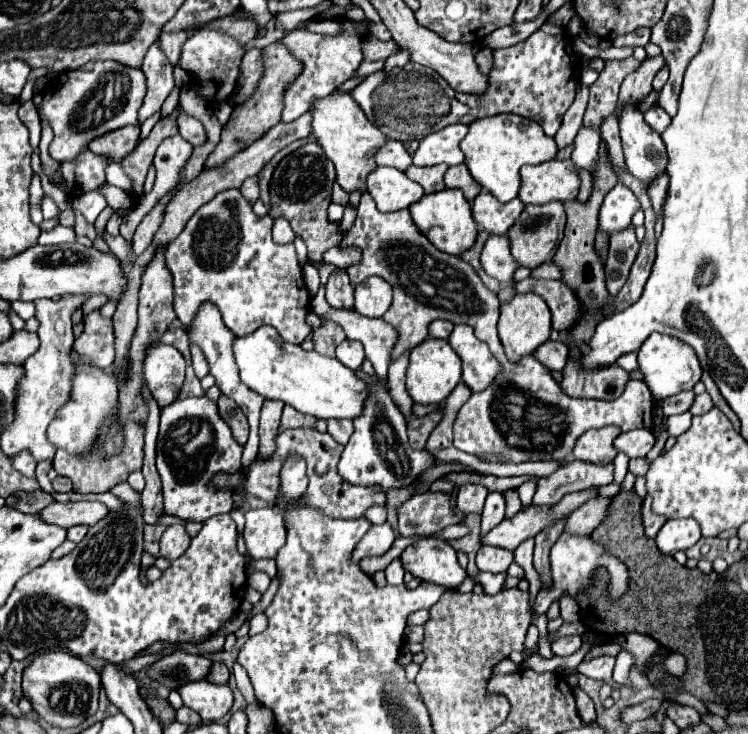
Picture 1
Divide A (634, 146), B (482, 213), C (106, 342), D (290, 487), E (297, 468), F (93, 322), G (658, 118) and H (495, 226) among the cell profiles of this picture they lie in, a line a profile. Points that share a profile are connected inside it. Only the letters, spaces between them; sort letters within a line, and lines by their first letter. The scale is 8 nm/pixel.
A
B H
C F
D E
G

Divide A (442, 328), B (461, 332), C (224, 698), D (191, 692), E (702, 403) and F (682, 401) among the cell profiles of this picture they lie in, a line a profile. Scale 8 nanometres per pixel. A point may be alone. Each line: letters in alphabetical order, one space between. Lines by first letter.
A
B
C D
E
F

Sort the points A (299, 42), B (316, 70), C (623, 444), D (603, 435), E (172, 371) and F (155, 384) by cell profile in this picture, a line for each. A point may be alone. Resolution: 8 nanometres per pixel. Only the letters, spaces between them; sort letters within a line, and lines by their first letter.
A B
C
D
E F

